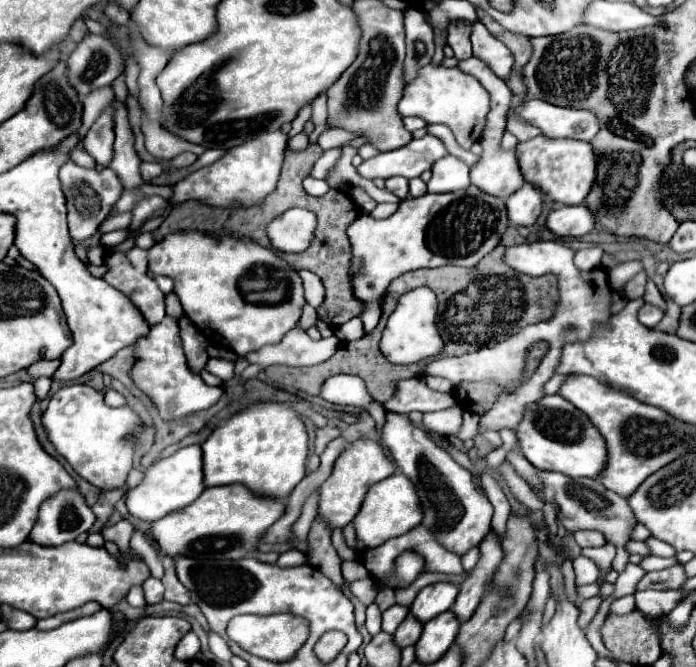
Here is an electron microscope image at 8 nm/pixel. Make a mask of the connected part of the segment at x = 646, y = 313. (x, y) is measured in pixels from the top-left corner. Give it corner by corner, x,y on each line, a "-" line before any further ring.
644,303
644,305
640,307
640,311
638,311
638,319
640,319
640,323
644,323
646,327
654,327
654,325
662,319
662,315
664,315
664,311
662,311
660,307
652,305
652,303

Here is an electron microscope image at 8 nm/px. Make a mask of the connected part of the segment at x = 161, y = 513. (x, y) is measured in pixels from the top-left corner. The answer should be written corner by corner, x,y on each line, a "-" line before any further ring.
192,445
192,447
178,449
174,455
150,465
144,471
142,483
138,487
126,491
128,513
140,521
156,521
156,519
162,519
176,509
186,507
190,501
194,501
204,491
202,459
200,457
202,457
200,445

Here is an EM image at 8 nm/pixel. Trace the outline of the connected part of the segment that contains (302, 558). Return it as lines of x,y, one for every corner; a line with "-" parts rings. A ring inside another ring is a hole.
288,549
278,559
280,567
294,567
294,565
306,565
306,563
308,563
308,555
298,549

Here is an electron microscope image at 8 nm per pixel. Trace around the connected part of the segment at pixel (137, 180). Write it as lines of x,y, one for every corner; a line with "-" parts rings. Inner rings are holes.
114,101
116,117
114,117
114,157
108,163
108,169
112,169
118,179
122,181
124,189
138,189
144,185
144,179
140,175
140,157
134,149
134,135
130,129
126,107
120,101

